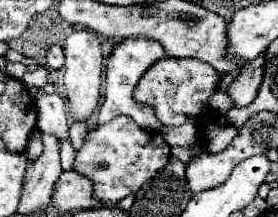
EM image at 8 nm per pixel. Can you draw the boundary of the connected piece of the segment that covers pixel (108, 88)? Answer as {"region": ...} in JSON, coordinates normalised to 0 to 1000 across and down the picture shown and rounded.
{"region":[[[453,175],[453,184],[432,184],[396,258],[388,258],[388,286],[381,286],[381,396],[374,396],[374,470],[360,488],[360,525],[353,525],[353,571],[381,571],[396,562],[403,544],[432,535],[432,525],[453,525],[468,544],[482,544],[482,562],[496,581],[511,581],[518,599],[540,599],[540,608],[576,608],[583,599],[583,562],[568,553],[561,535],[561,507],[547,488],[518,488],[504,470],[482,461],[475,442],[475,415],[482,396],[496,387],[496,359],[511,359],[511,341],[532,323],[532,304],[547,304],[547,286],[590,267],[590,230],[568,194],[554,184],[511,184],[511,175]]]}

